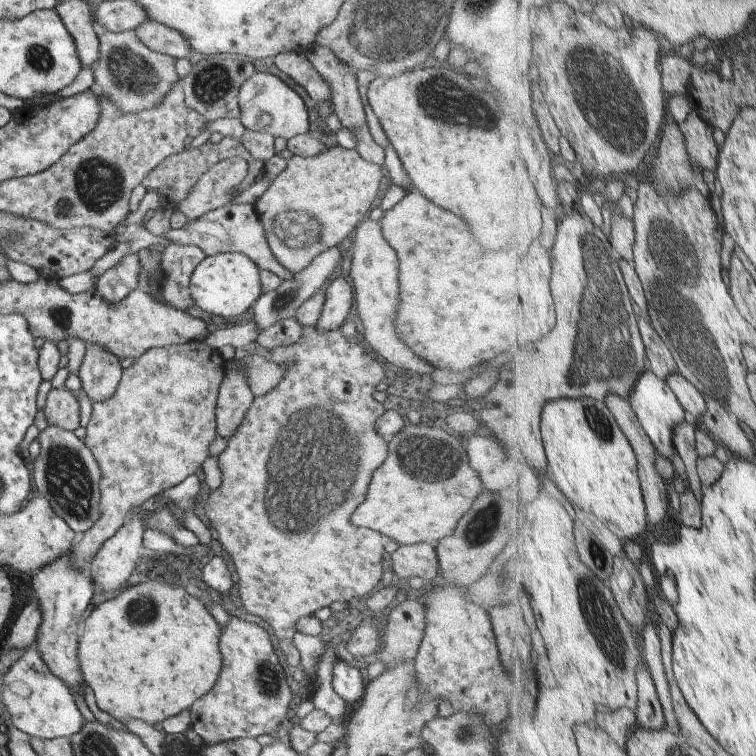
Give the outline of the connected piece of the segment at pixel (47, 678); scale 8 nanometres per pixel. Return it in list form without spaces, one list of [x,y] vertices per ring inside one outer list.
[[[26,650],[3,676],[1,699],[18,730],[31,737],[55,739],[78,734],[84,718],[78,710],[68,687],[50,672],[39,650]]]

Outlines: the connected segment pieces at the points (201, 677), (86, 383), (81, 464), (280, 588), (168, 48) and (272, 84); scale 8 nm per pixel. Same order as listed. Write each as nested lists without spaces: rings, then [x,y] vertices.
[[[163,575],[158,576],[158,578],[154,576],[150,580],[152,582],[146,582],[146,579],[142,579],[142,582],[139,584],[136,583],[132,585],[132,588],[128,587],[124,592],[120,592],[116,598],[102,602],[93,608],[91,615],[84,620],[81,627],[77,654],[84,681],[94,691],[96,704],[102,712],[113,716],[118,722],[136,719],[154,726],[155,723],[162,722],[170,716],[179,714],[182,710],[189,710],[196,700],[200,700],[204,694],[208,694],[214,688],[214,684],[216,684],[216,680],[218,680],[218,676],[222,672],[222,654],[220,654],[220,644],[218,644],[221,626],[216,623],[204,602],[198,600],[196,596],[188,594],[184,588],[178,584],[173,584],[171,579],[164,578]]]
[[[87,346],[77,376],[92,404],[112,398],[118,390],[123,368],[120,360],[100,346]]]
[[[48,425],[39,432],[40,454],[32,466],[32,480],[44,501],[79,535],[90,530],[100,520],[100,478],[97,460],[86,443],[74,432]]]
[[[314,326],[303,328],[302,336],[296,344],[287,347],[274,348],[270,352],[274,364],[286,364],[286,375],[274,387],[271,387],[266,396],[254,397],[252,406],[246,412],[240,428],[234,432],[227,440],[228,445],[225,450],[218,455],[218,466],[222,472],[222,484],[213,490],[203,508],[205,523],[212,530],[216,530],[219,548],[225,550],[232,558],[236,572],[239,574],[238,594],[242,600],[243,610],[262,618],[268,628],[272,628],[276,636],[276,644],[282,650],[282,658],[286,664],[291,666],[291,670],[299,668],[301,657],[296,648],[293,637],[296,633],[296,620],[312,616],[318,610],[330,606],[333,602],[342,601],[347,604],[361,603],[372,594],[374,586],[378,584],[384,572],[385,545],[387,539],[379,532],[367,528],[358,528],[351,521],[352,512],[364,502],[366,498],[369,482],[372,474],[387,457],[387,438],[377,432],[377,420],[385,413],[382,403],[374,399],[376,385],[380,381],[386,380],[386,375],[382,366],[372,356],[371,351],[360,347],[354,340],[345,338],[340,330],[330,330],[330,332],[316,332]]]
[[[153,20],[144,21],[133,31],[136,32],[138,40],[152,52],[164,53],[175,59],[186,59],[192,52],[182,34],[178,34],[178,30],[172,30]]]
[[[255,72],[240,88],[238,118],[248,130],[271,131],[276,137],[292,138],[308,134],[308,110],[304,100],[278,76],[265,72]]]

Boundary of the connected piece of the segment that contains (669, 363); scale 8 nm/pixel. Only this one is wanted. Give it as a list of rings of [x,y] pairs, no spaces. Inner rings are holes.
[[[642,315],[638,319],[643,339],[647,346],[647,356],[651,362],[651,367],[660,378],[668,380],[673,374],[679,372],[678,362],[672,354],[672,350],[668,348],[668,344],[664,342],[664,338],[660,336],[656,326],[652,325],[649,318]]]

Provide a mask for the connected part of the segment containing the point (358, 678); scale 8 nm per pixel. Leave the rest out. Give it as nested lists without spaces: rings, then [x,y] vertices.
[[[338,659],[333,666],[332,686],[348,707],[358,705],[365,694],[365,672],[359,664],[353,665]]]

